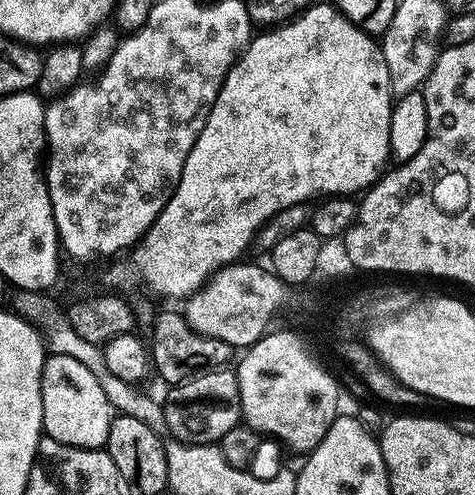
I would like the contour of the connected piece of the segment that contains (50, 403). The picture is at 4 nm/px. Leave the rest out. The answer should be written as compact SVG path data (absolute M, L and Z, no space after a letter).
M71 352L50 353L42 368L43 428L48 439L74 448L106 447L113 409L99 380Z

